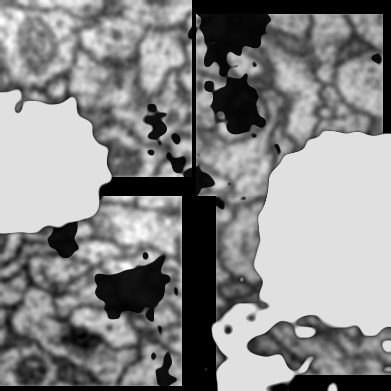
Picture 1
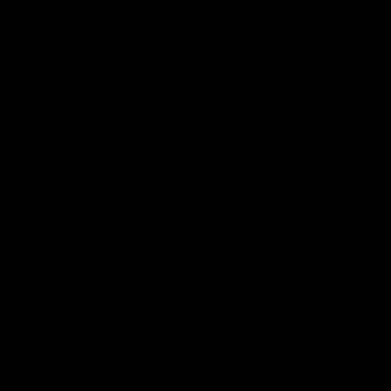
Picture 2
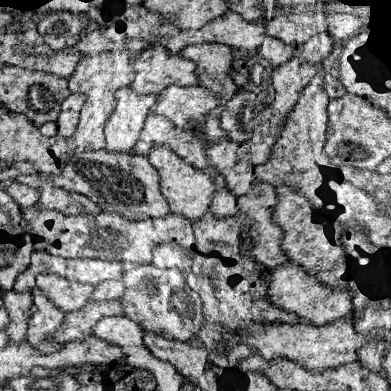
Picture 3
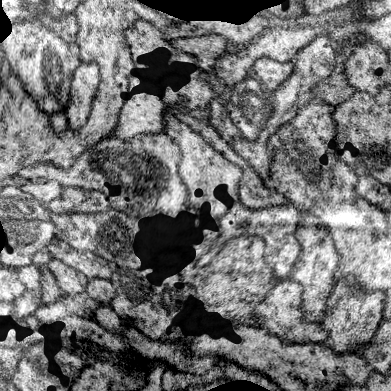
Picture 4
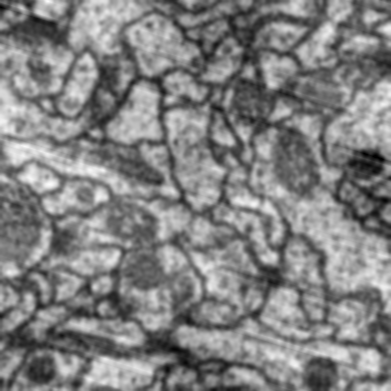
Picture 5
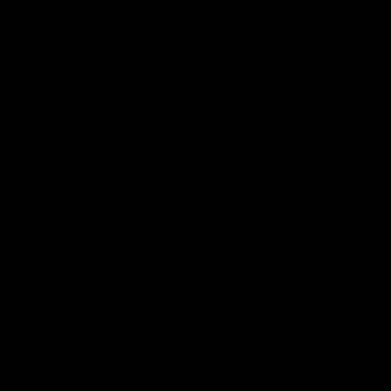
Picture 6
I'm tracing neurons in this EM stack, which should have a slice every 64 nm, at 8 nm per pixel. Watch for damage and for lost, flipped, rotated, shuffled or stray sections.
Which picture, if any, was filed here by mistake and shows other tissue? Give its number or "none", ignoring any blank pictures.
none

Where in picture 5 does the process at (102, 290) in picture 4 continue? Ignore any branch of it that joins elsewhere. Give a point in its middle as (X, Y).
(103, 287)

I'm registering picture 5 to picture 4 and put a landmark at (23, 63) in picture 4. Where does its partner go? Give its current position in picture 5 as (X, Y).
(9, 70)

